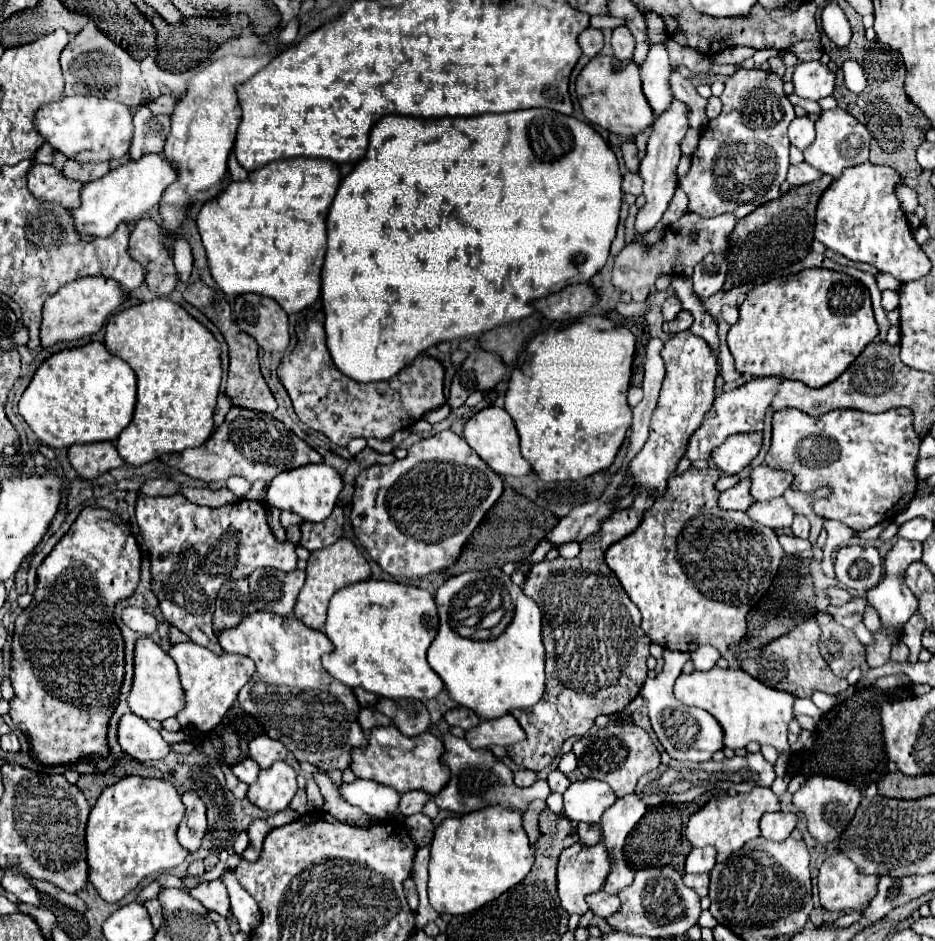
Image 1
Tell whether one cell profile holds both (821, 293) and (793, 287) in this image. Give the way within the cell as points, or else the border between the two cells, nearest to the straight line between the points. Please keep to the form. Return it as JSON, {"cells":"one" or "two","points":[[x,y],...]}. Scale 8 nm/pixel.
{"cells":"one","points":[[817,299]]}

